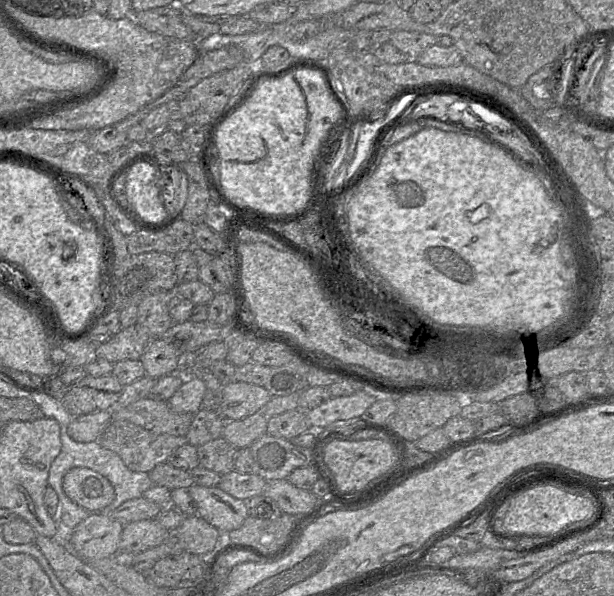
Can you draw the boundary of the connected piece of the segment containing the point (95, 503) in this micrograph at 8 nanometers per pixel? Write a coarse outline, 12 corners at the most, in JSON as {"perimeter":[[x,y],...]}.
{"perimeter":[[87,467],[70,469],[62,488],[74,503],[100,511],[111,482]]}

